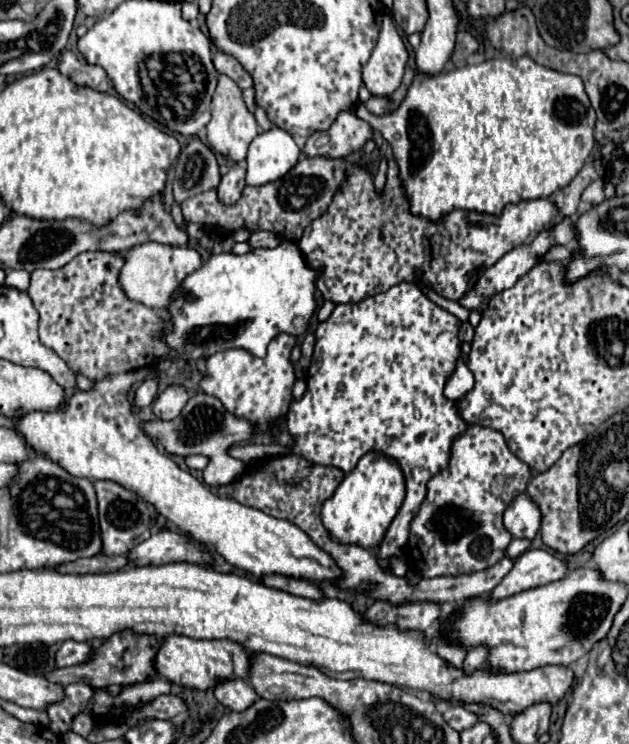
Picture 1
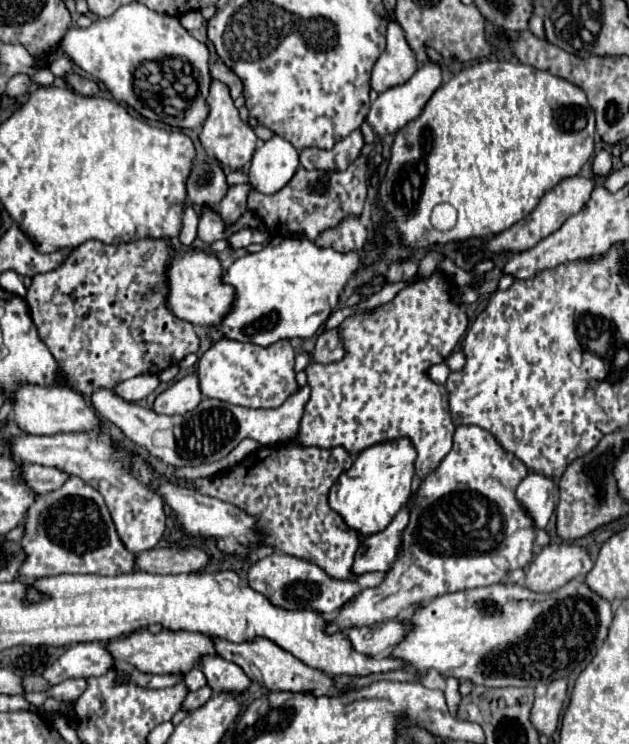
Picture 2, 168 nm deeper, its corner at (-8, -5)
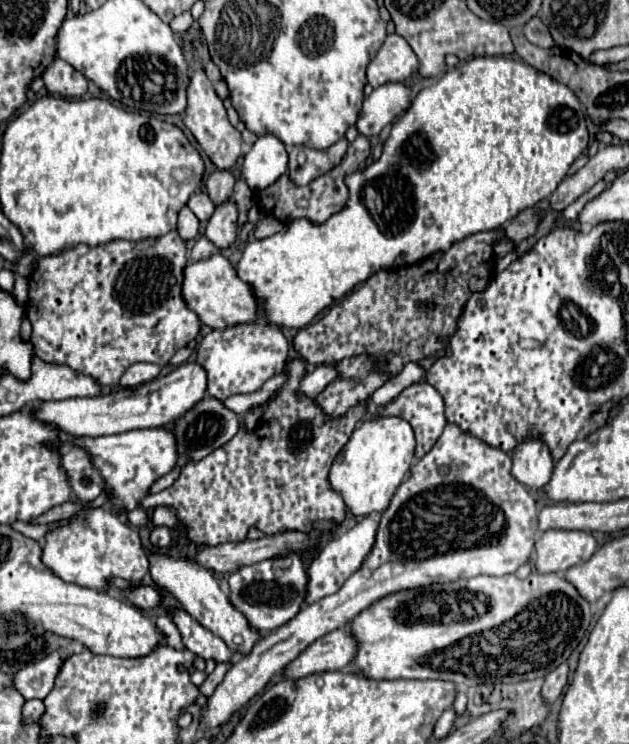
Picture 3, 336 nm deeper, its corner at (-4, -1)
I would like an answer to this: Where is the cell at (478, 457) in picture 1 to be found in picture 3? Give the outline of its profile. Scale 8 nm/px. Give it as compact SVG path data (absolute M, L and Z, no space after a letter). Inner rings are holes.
M446 424L442 436L432 446L424 458L416 460L416 464L410 470L410 476L402 480L396 494L392 496L388 508L382 512L378 532L374 546L370 554L366 556L360 570L356 570L344 586L314 604L308 604L300 608L300 612L288 620L288 624L282 624L274 632L262 636L250 654L242 656L232 668L228 670L224 682L214 690L214 694L208 698L206 708L202 710L202 718L206 720L208 728L222 726L228 722L228 718L242 708L246 702L250 702L258 692L264 690L264 686L270 682L270 678L280 672L286 664L290 664L308 644L318 640L320 636L344 628L358 612L374 604L376 600L394 594L398 590L418 588L426 584L446 584L454 582L458 578L472 578L472 576L504 576L516 572L522 564L526 564L532 558L534 544L536 544L536 530L538 530L538 508L536 500L528 492L524 484L520 484L512 474L512 456L484 444L482 440L462 432L456 424Z

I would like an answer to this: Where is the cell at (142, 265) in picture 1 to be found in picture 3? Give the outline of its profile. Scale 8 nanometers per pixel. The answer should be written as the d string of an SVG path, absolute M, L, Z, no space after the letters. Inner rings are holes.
M214 254L208 260L188 264L184 270L182 294L186 304L198 314L202 324L218 330L224 330L236 324L256 322L264 314L260 300L254 296L252 286L238 278L236 268L222 254Z

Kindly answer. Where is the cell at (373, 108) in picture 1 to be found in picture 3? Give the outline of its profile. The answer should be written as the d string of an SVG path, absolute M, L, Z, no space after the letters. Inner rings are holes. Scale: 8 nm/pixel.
M402 82L376 88L362 104L356 128L364 136L378 136L386 124L400 116L410 104L410 88Z

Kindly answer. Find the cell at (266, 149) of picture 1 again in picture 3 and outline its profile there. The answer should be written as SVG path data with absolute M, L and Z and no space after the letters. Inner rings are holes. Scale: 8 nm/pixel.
M260 136L244 156L242 176L254 192L262 192L288 170L288 154L276 136Z

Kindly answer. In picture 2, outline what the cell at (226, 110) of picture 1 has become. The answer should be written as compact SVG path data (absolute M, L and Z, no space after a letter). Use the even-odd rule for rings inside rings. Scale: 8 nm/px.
M220 80L212 82L208 104L210 104L210 114L208 114L208 118L206 118L204 126L202 126L200 142L202 142L202 146L206 146L204 150L210 156L220 160L220 164L230 166L232 170L240 170L244 164L248 164L252 160L258 138L256 138L254 130L248 124L242 122L242 118L238 114L238 108L234 106L234 100L232 100L232 96L228 92L228 86L222 84Z

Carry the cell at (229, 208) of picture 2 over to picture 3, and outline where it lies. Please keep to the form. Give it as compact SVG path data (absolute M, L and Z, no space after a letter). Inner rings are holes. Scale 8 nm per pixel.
M226 202L214 210L204 234L216 248L222 250L222 248L228 248L234 244L236 228L238 228L236 216L238 216L238 210L236 210L234 202Z

